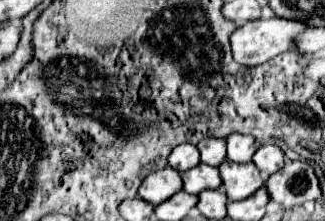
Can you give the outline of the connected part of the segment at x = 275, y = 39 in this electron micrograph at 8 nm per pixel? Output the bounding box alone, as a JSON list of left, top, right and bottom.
[229,17,307,67]

